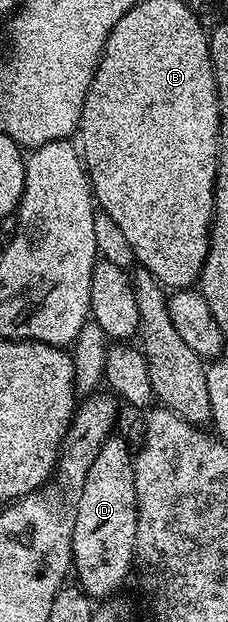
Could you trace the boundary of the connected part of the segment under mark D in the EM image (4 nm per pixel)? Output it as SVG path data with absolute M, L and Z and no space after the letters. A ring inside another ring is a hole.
M119 434L109 436L108 440L102 446L102 450L98 450L98 458L94 458L94 466L90 466L90 470L86 474L86 486L82 486L82 498L78 498L78 510L74 518L74 534L72 535L72 562L74 565L74 576L78 581L79 587L83 589L85 595L91 597L93 601L100 602L105 598L111 597L124 584L124 579L131 573L134 568L134 557L136 555L136 487L134 486L134 463L133 449L128 449L128 444Z

